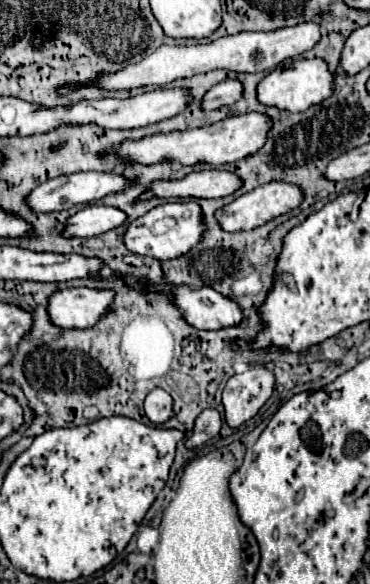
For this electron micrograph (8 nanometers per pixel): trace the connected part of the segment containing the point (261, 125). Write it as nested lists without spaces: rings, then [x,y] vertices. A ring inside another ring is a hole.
[[[244,113],[244,115],[230,115],[214,125],[200,127],[200,129],[188,129],[188,131],[174,131],[166,135],[154,135],[144,137],[134,143],[122,143],[118,153],[128,161],[138,163],[158,163],[164,159],[178,159],[176,163],[182,165],[194,165],[194,163],[210,163],[214,167],[224,163],[234,163],[240,159],[248,159],[254,153],[258,153],[266,139],[268,131],[272,127],[272,119],[266,113]]]

